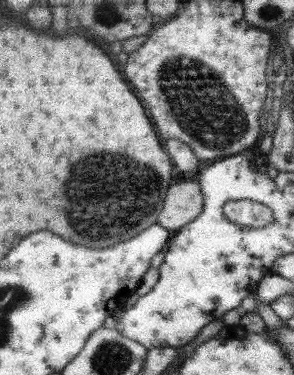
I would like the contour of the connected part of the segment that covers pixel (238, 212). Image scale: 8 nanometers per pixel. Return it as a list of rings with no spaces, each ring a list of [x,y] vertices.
[[[232,200],[223,207],[225,216],[242,227],[263,228],[274,221],[273,211],[253,200]]]

